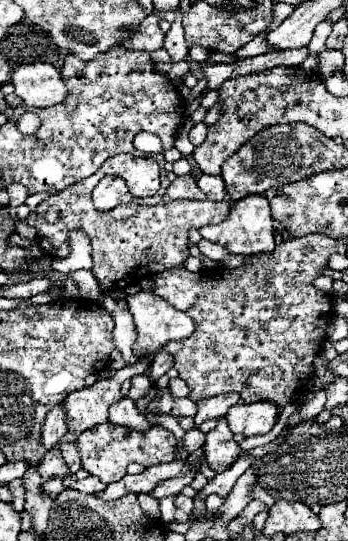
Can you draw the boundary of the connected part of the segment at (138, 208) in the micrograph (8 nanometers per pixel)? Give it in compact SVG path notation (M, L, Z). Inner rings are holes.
M96 174L78 184L72 184L70 188L64 188L62 192L48 196L38 208L36 230L38 230L38 246L50 258L69 256L68 232L74 228L84 230L92 240L92 258L94 258L92 272L98 278L102 292L110 292L114 288L120 290L120 288L138 284L142 278L150 278L156 272L182 266L184 260L190 256L188 230L208 226L208 224L218 224L226 220L232 208L232 202L224 202L224 200L222 202L172 200L172 202L160 202L154 206L130 202L130 204L120 204L112 210L100 212L94 208L90 198L94 186L96 186ZM46 206L58 206L62 210L62 216L56 224L44 222Z

